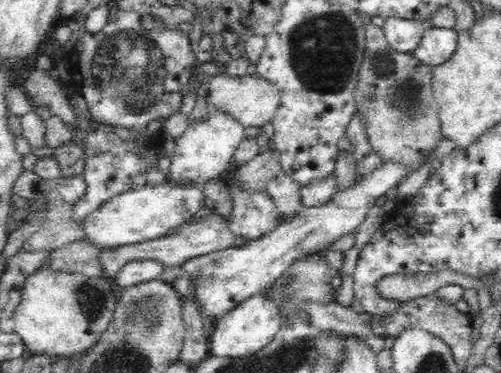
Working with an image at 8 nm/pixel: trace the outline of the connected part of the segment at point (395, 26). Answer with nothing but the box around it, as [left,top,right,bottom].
[381,16,427,53]

